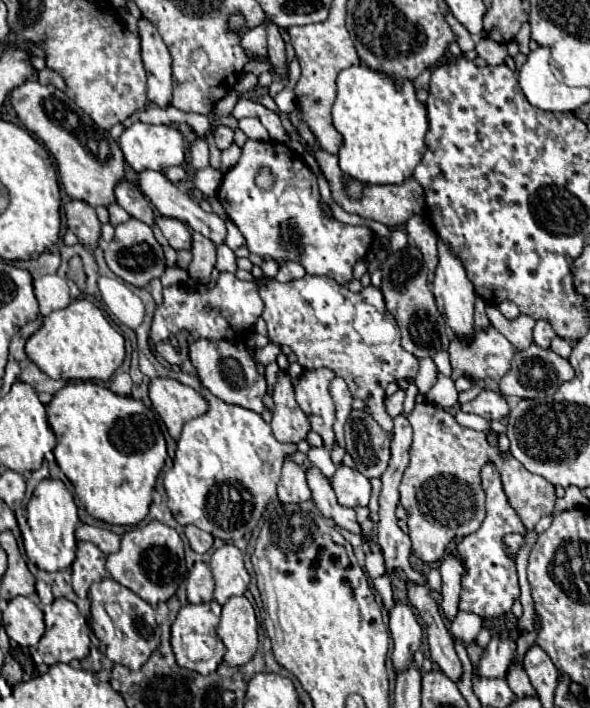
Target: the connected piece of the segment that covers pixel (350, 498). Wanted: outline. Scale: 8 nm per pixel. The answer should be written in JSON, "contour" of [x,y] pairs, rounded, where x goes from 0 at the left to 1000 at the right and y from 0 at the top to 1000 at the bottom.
{"contour":[[[576,654],[559,682],[563,682],[563,691],[576,713],[583,716],[620,716],[624,713],[631,688],[627,688],[627,679],[603,662],[593,662],[583,654]]]}

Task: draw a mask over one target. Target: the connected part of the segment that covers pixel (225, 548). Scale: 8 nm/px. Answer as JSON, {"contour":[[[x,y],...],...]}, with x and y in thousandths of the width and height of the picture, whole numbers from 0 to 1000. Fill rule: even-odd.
{"contour":[[[383,767],[366,775],[356,790],[356,804],[366,821],[363,846],[373,855],[380,855],[393,840],[414,840],[424,823],[424,809],[414,801],[414,784],[403,773]]]}

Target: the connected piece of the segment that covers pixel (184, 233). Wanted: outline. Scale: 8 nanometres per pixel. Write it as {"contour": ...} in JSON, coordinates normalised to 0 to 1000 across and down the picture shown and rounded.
{"contour":[[[268,306],[268,321],[275,323],[288,349],[295,349],[298,355],[325,352],[325,326],[315,315],[288,306]]]}

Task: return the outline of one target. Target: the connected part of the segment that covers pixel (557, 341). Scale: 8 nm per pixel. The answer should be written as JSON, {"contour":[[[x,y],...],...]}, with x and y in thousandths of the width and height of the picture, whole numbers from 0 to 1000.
{"contour":[[[942,473],[942,476],[936,479],[936,487],[932,487],[932,493],[936,493],[939,499],[946,499],[946,501],[953,501],[953,504],[959,504],[959,507],[963,507],[963,504],[966,504],[966,496],[969,496],[969,484]]]}

